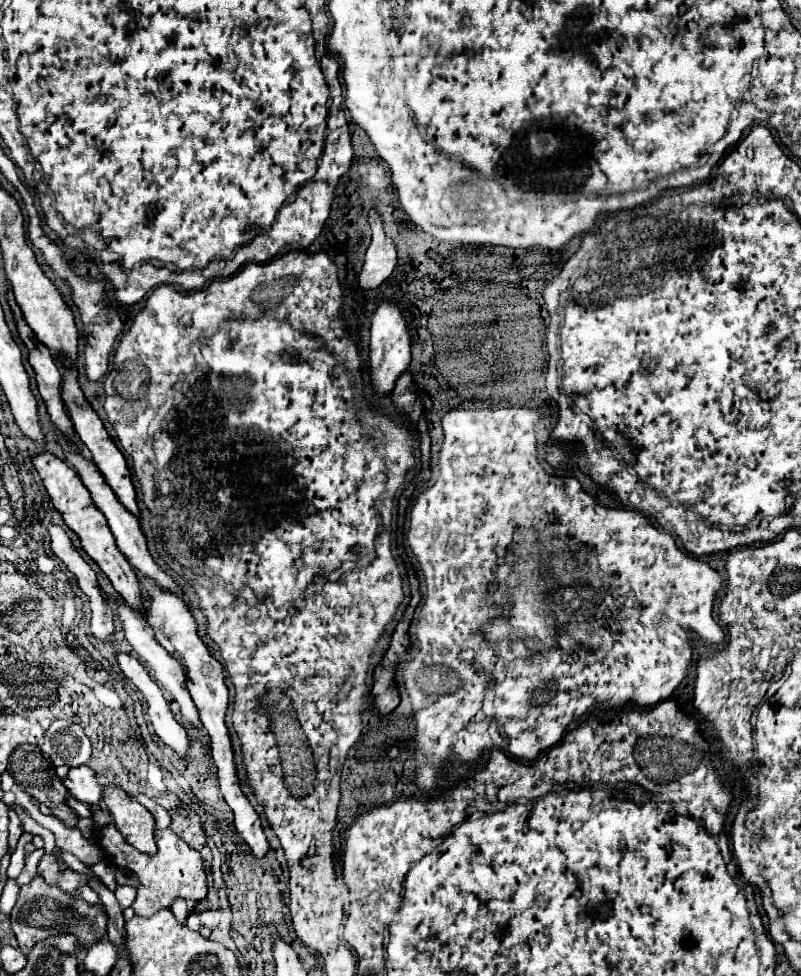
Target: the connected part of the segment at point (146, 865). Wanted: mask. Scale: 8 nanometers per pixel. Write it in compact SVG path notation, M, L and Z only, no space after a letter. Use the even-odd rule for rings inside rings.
M108 824L106 828L102 828L98 832L96 840L104 848L106 858L112 856L116 866L132 870L132 872L138 874L140 888L138 888L138 896L132 904L132 908L138 916L146 916L146 918L154 916L158 910L170 908L170 900L176 900L176 898L196 902L196 900L202 900L206 896L206 876L204 876L204 866L202 866L200 854L194 848L190 848L184 840L180 840L170 828L156 832L158 852L154 856L142 854L136 848L132 848L122 838L122 834L116 830L114 824Z

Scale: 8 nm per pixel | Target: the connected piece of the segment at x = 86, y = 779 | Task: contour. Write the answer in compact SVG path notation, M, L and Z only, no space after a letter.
M78 766L72 768L70 774L64 778L66 788L70 794L88 806L100 806L104 788L96 780L96 772L90 766Z

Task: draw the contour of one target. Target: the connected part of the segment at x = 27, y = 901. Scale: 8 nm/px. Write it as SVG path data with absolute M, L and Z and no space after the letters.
M40 876L20 886L18 902L12 908L10 920L12 920L12 930L18 938L18 946L32 948L36 942L60 932L72 932L78 938L78 944L94 944L106 936L106 914L102 910L92 908L80 898L66 896L62 890L48 886Z

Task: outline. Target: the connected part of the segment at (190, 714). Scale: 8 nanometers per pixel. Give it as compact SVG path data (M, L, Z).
M122 602L122 604L118 606L118 618L120 618L122 626L124 626L126 640L132 644L132 648L136 650L136 654L140 656L140 660L146 662L146 666L150 668L154 680L156 680L158 684L162 684L162 686L170 692L170 696L178 702L182 716L184 716L194 728L198 728L198 730L204 732L204 726L202 726L198 708L196 708L196 704L192 702L192 696L190 696L190 692L188 692L188 688L186 688L186 672L184 672L184 668L160 646L160 642L154 638L154 632L152 632L152 630L146 630L146 620L144 620L142 614L136 614L134 610L130 610L130 606L126 606L126 604Z

